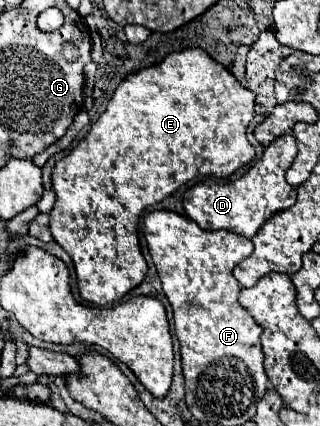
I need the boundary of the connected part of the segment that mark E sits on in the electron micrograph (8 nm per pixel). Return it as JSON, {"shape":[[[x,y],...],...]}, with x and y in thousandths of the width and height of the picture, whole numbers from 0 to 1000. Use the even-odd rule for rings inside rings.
{"shape":[[[591,113],[578,122],[547,122],[541,131],[522,131],[503,150],[447,160],[409,178],[397,178],[359,211],[353,230],[334,244],[334,258],[309,272],[303,286],[284,291],[278,315],[266,319],[266,329],[247,329],[247,338],[203,366],[191,371],[159,408],[159,432],[166,432],[166,451],[172,451],[172,484],[159,493],[159,549],[166,563],[222,601],[234,638],[241,638],[241,676],[247,676],[247,695],[272,709],[291,709],[303,718],[334,718],[372,700],[384,700],[403,681],[416,681],[422,671],[434,671],[459,643],[459,615],[441,596],[434,582],[434,554],[428,554],[428,512],[441,507],[441,498],[491,474],[503,474],[509,465],[522,465],[528,455],[541,455],[559,437],[584,432],[591,423],[616,418],[616,413],[672,413],[672,418],[709,418],[722,413],[734,399],[747,399],[753,390],[766,390],[791,366],[797,366],[797,347],[778,338],[766,305],[778,296],[778,286],[791,282],[791,249],[797,249],[797,225],[791,216],[778,216],[772,207],[759,207],[747,197],[747,188],[684,146],[672,146],[647,122],[628,122],[628,113]]]}

